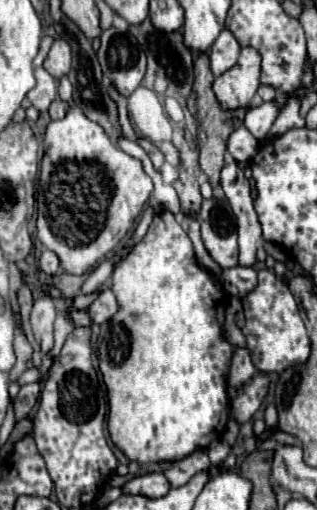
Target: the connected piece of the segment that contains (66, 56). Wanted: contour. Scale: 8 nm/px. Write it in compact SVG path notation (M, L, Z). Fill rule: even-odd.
M56 39L52 43L52 49L50 49L46 61L44 61L44 69L52 77L60 79L62 75L66 75L70 71L70 57L72 57L70 45L66 45L66 41L62 41L62 39Z

